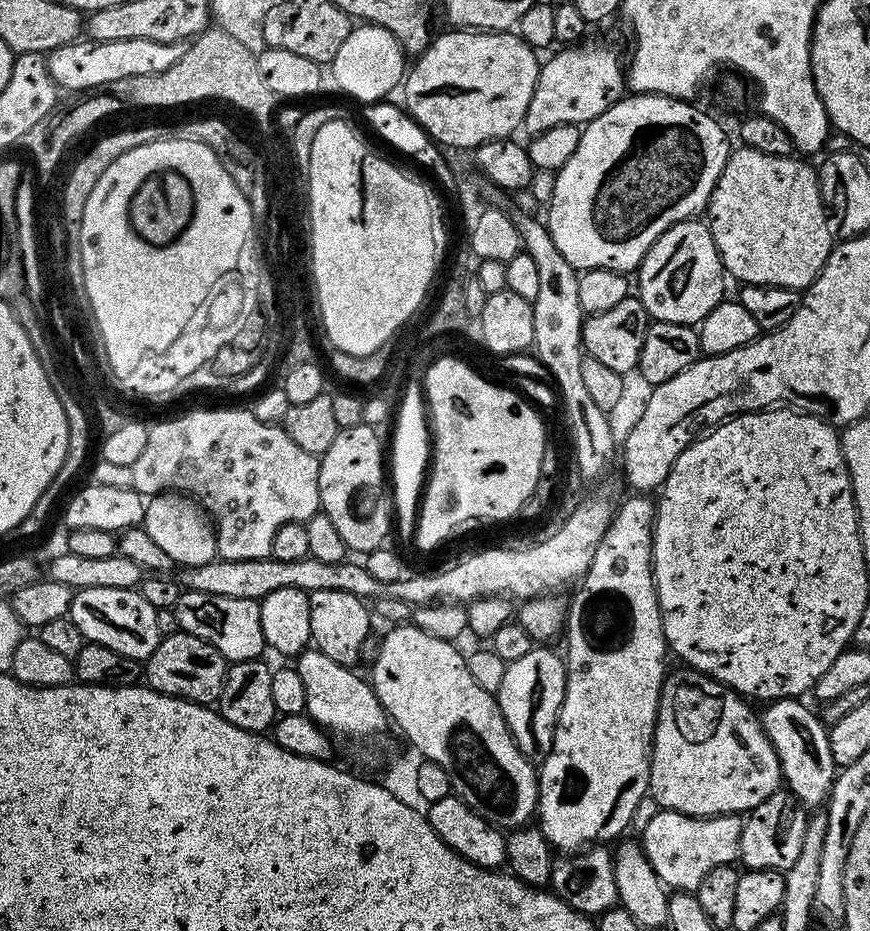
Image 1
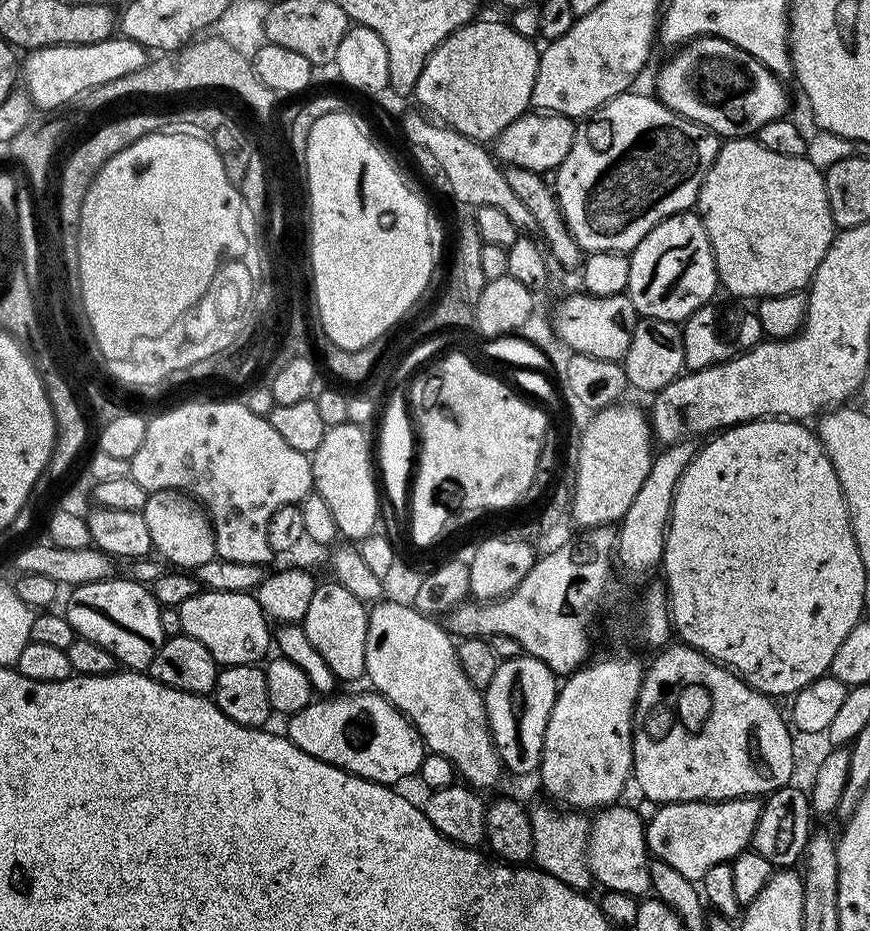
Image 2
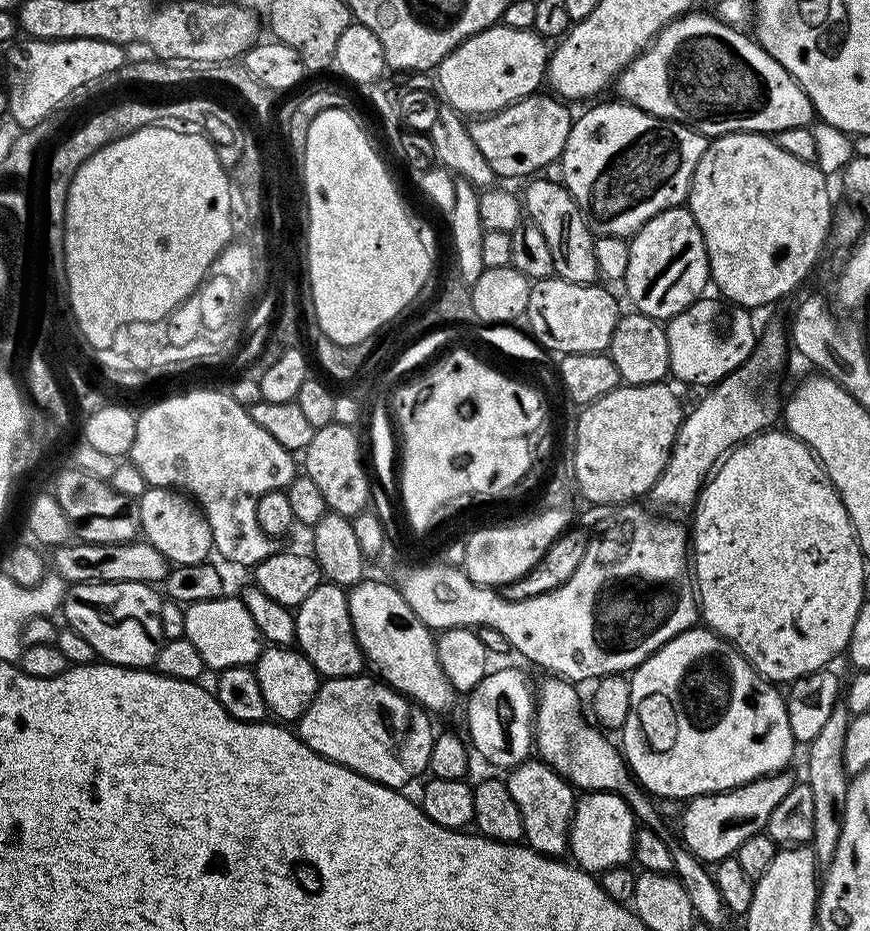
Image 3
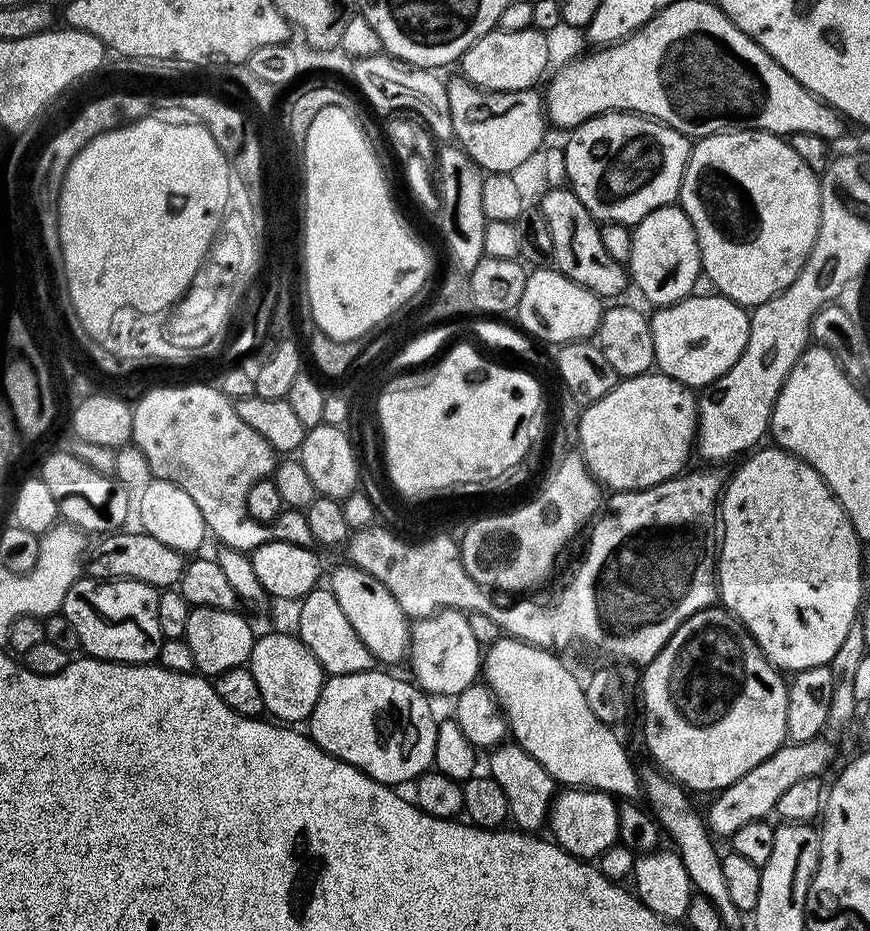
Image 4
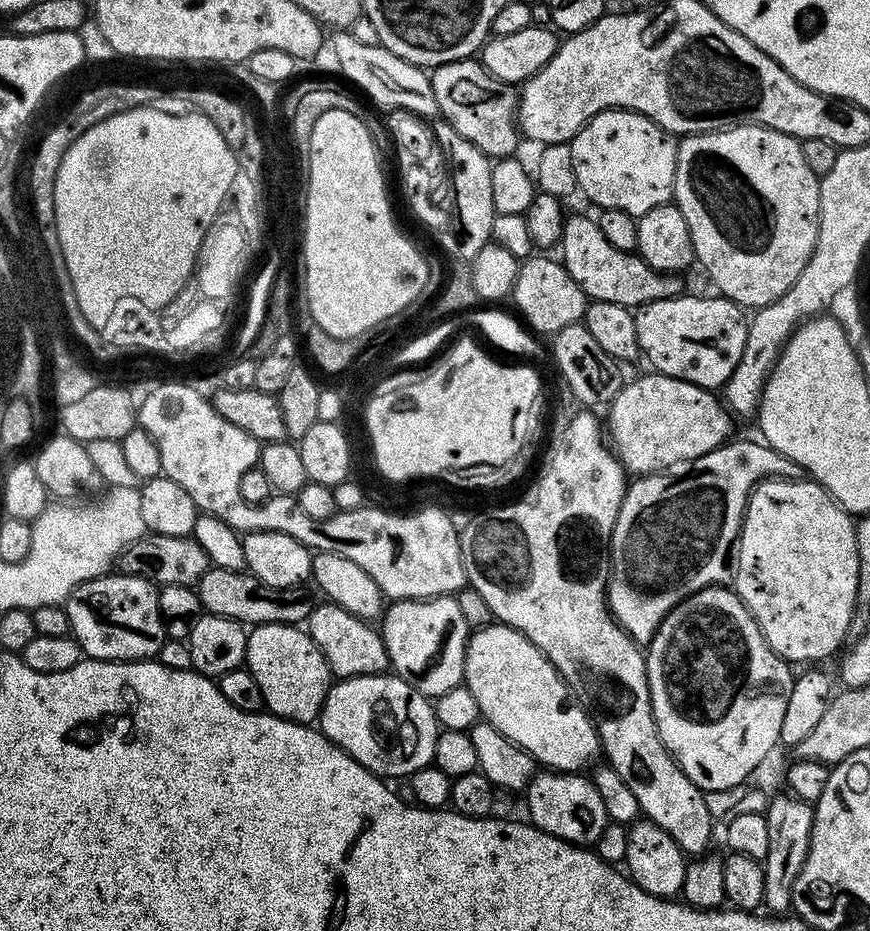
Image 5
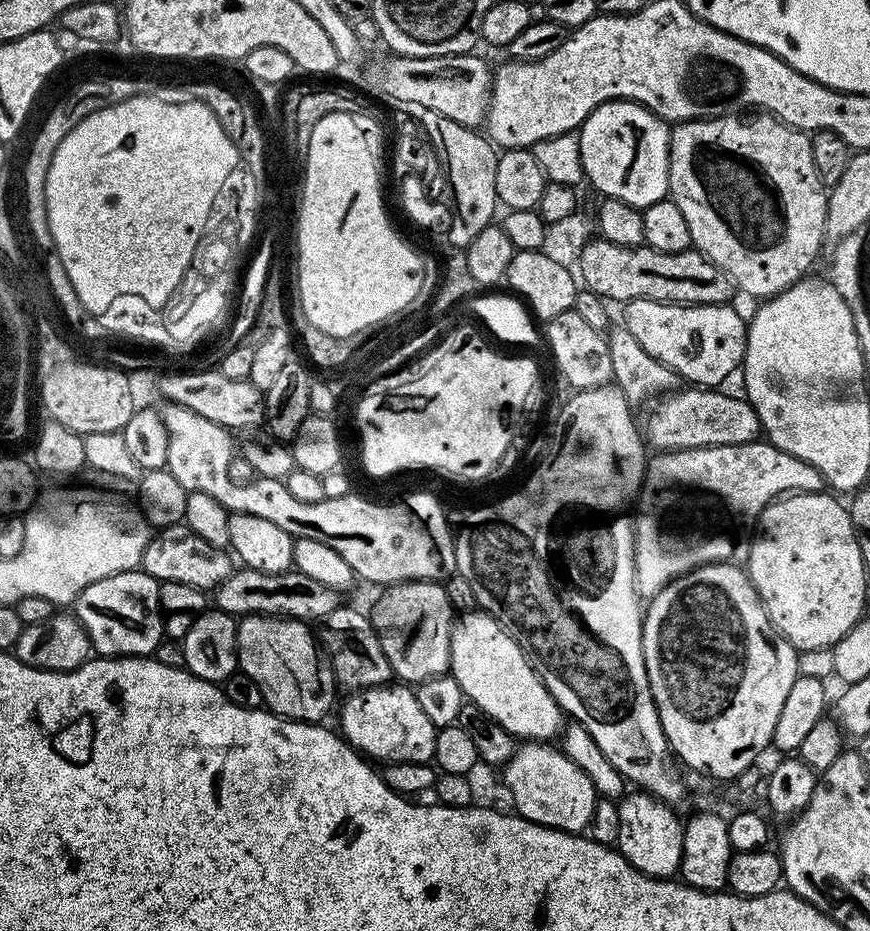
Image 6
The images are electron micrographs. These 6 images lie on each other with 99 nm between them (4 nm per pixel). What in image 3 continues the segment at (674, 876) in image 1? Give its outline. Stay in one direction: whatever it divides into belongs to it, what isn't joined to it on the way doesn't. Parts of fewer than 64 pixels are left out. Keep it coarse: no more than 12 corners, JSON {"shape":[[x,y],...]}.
{"shape":[[787,771],[693,796],[678,836],[705,865],[735,857],[790,794]]}

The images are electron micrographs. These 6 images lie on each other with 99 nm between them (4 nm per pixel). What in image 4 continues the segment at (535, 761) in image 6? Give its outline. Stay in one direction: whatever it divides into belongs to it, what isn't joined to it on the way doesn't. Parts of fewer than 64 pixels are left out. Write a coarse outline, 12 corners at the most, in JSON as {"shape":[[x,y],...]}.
{"shape":[[565,787],[546,828],[563,852],[595,861],[620,839],[617,801]]}

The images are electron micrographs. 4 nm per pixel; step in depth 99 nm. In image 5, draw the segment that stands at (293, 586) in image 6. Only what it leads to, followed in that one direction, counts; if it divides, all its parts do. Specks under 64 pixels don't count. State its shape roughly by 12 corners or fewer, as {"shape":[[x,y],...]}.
{"shape":[[208,567],[194,585],[209,616],[303,625],[303,587],[266,586],[245,570]]}

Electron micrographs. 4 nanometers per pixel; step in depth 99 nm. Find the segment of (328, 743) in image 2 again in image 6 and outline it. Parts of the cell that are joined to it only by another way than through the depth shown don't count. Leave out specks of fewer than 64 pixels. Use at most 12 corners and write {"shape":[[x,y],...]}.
{"shape":[[408,686],[353,692],[338,732],[388,764],[426,764],[437,729]]}

